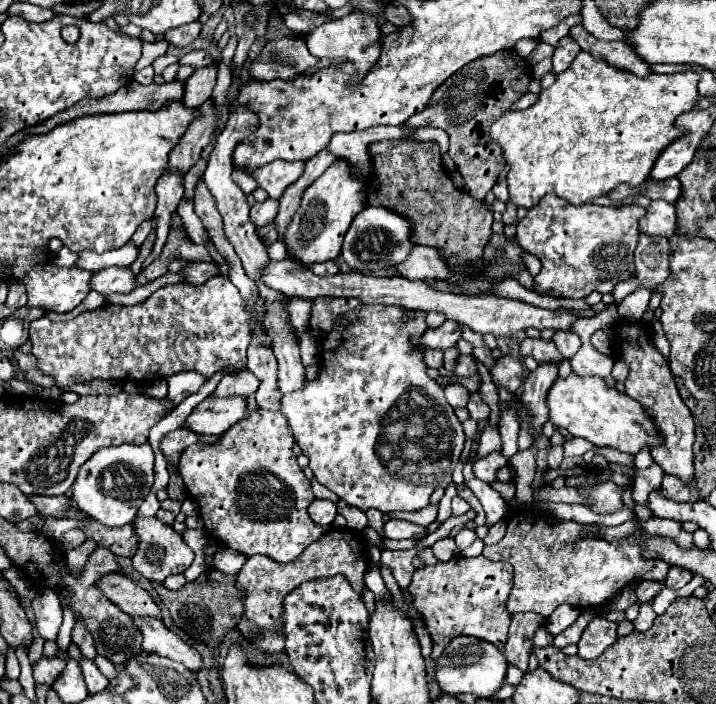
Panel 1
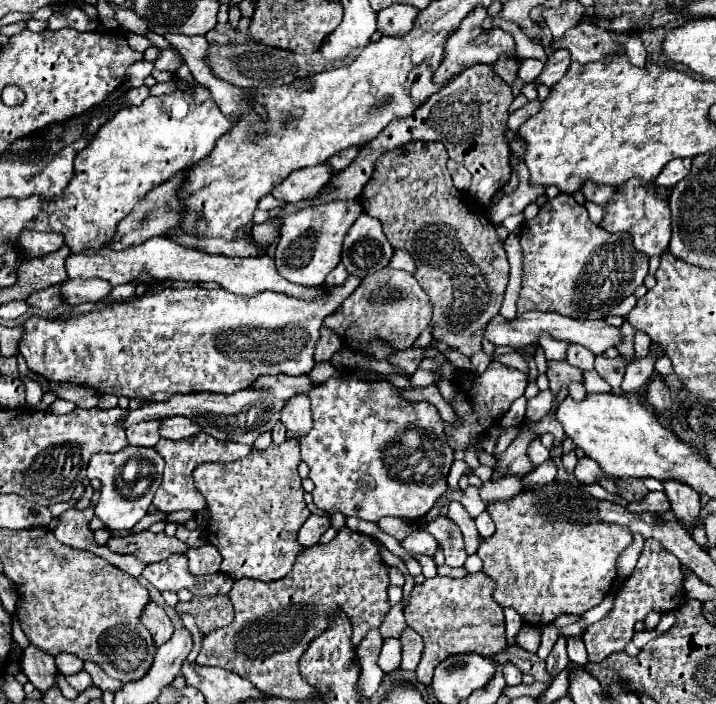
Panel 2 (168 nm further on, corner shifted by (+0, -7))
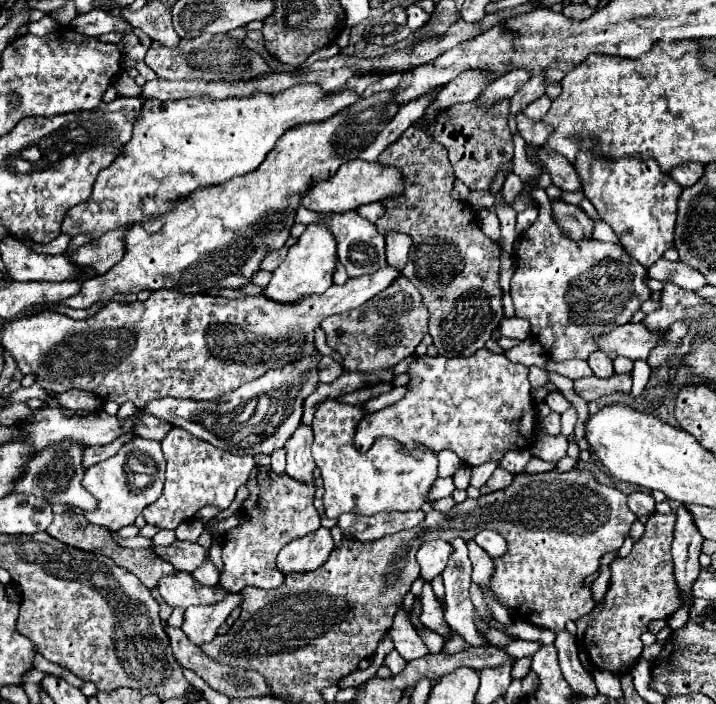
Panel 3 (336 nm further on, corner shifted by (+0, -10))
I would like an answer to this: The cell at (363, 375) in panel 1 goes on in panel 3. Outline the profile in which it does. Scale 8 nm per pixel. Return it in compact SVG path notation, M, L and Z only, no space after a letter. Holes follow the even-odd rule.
M338 399L322 401L314 413L312 455L324 481L324 509L332 519L342 513L370 517L376 513L416 511L426 503L430 487L438 477L438 457L428 447L406 451L394 439L380 437L368 451L358 451L354 447L354 433L366 415L362 405L340 403Z

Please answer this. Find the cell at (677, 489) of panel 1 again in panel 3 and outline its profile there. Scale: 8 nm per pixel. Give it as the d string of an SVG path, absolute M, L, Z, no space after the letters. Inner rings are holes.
M634 491L628 495L628 507L632 509L632 513L636 517L642 517L642 515L648 515L648 513L654 513L656 511L656 501L650 493L642 493L642 491Z

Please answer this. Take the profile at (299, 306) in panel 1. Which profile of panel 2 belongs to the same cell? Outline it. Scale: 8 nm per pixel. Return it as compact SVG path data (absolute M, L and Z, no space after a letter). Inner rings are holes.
M348 276L344 286L328 286L324 284L322 294L314 300L302 300L302 298L294 298L282 292L258 292L254 296L236 296L224 288L218 290L206 290L206 288L164 288L164 290L154 290L148 292L140 298L122 302L122 304L112 304L112 306L104 306L104 308L96 308L90 312L82 312L78 316L66 318L66 320L50 320L50 318L42 318L42 316L30 316L22 328L22 340L20 340L20 354L26 358L28 368L40 376L44 376L50 382L68 382L68 384L80 384L80 386L88 386L94 388L100 394L114 394L114 396L126 396L126 398L138 398L138 400L154 400L154 402L164 402L174 394L190 394L190 392L218 392L218 394L232 394L244 388L250 388L260 376L266 374L288 374L288 376L300 376L300 374L308 374L314 366L314 348L320 340L320 326L322 320L336 312L336 308L360 286L362 278L360 276Z

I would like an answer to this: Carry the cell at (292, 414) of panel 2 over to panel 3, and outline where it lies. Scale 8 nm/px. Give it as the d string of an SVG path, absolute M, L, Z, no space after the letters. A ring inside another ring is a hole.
M300 423L300 427L290 435L288 443L284 445L286 449L286 473L292 475L294 479L308 481L312 483L312 471L316 469L312 453L312 427Z

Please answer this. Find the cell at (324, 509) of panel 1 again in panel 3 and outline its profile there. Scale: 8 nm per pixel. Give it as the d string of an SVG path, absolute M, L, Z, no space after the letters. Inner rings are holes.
M320 527L288 545L282 547L276 559L276 567L282 573L292 573L292 571L312 571L320 567L330 551L334 547L334 541L330 537L330 531L326 527Z

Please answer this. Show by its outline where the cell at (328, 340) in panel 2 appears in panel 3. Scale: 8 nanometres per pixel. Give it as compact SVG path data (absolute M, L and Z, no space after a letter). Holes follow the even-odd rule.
M328 355L320 357L320 381L322 383L326 383L326 381L330 383L330 381L338 379L340 373L342 373L342 367L332 357L328 357Z

